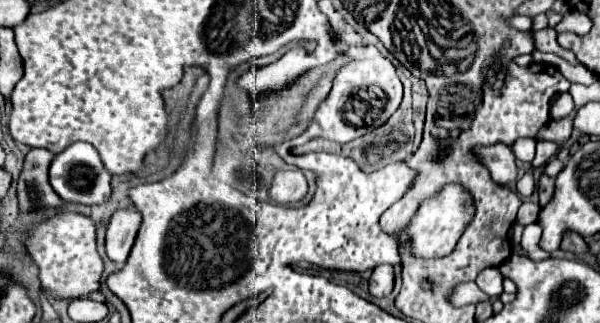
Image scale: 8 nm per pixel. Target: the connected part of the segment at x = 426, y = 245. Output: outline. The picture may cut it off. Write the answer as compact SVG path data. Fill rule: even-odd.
M447 185L437 197L433 197L421 205L421 209L417 211L417 215L413 217L413 221L407 229L407 233L413 241L415 253L419 257L449 255L455 249L455 245L457 245L463 229L471 221L471 217L473 217L473 201L471 201L469 193L463 191L459 185Z

